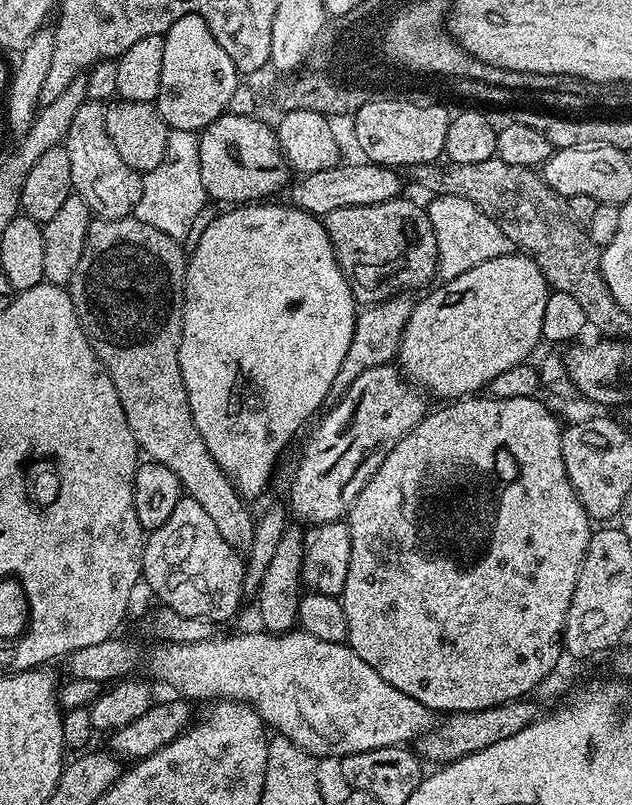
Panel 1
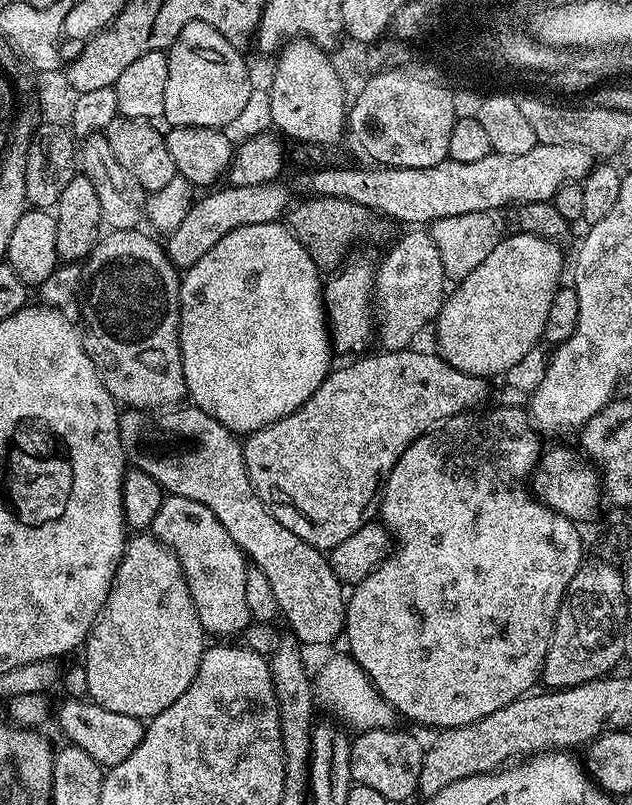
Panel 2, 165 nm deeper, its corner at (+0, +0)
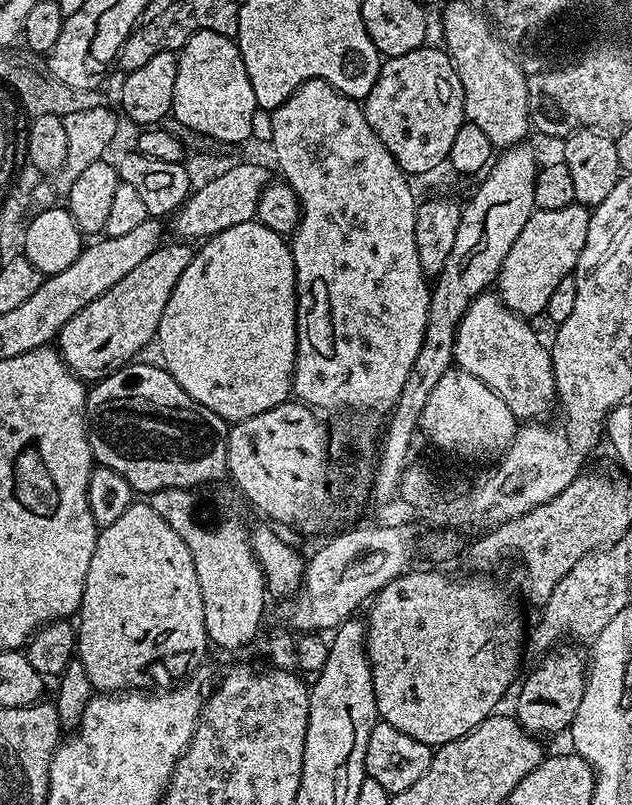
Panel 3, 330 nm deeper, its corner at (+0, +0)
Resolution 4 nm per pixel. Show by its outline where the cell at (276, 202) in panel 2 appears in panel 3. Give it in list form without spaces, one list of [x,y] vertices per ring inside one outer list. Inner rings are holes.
[[[161,243],[150,258],[134,266],[134,270],[130,270],[122,282],[110,286],[110,290],[94,298],[90,306],[82,306],[82,310],[78,310],[78,314],[74,314],[74,318],[62,326],[58,351],[75,376],[85,382],[102,380],[116,369],[135,361],[139,357],[136,355],[148,343],[151,345],[155,341],[162,310],[166,310],[166,302],[170,302],[170,294],[174,294],[178,278],[182,278],[194,255],[191,243],[168,243]]]

